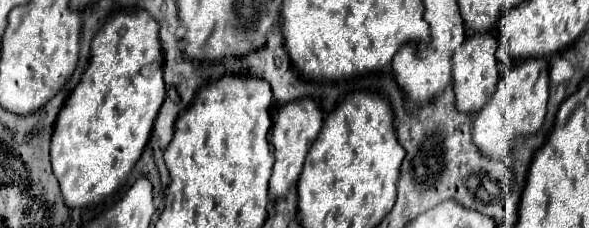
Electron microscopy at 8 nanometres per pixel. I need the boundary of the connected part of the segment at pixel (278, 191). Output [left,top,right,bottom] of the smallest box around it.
[269,97,323,201]

